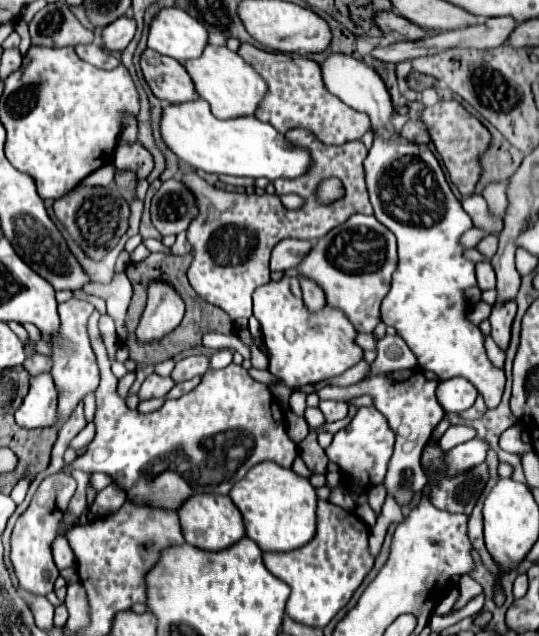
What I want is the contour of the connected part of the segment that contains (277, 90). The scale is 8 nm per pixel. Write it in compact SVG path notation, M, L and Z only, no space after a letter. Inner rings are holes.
M243 44L239 54L265 78L269 92L257 110L257 118L273 124L279 132L287 132L291 128L307 128L317 134L317 138L325 144L345 144L351 140L359 140L369 130L367 114L355 112L339 98L335 98L327 88L323 88L321 66L309 58L295 58L279 52L265 52L251 44Z

